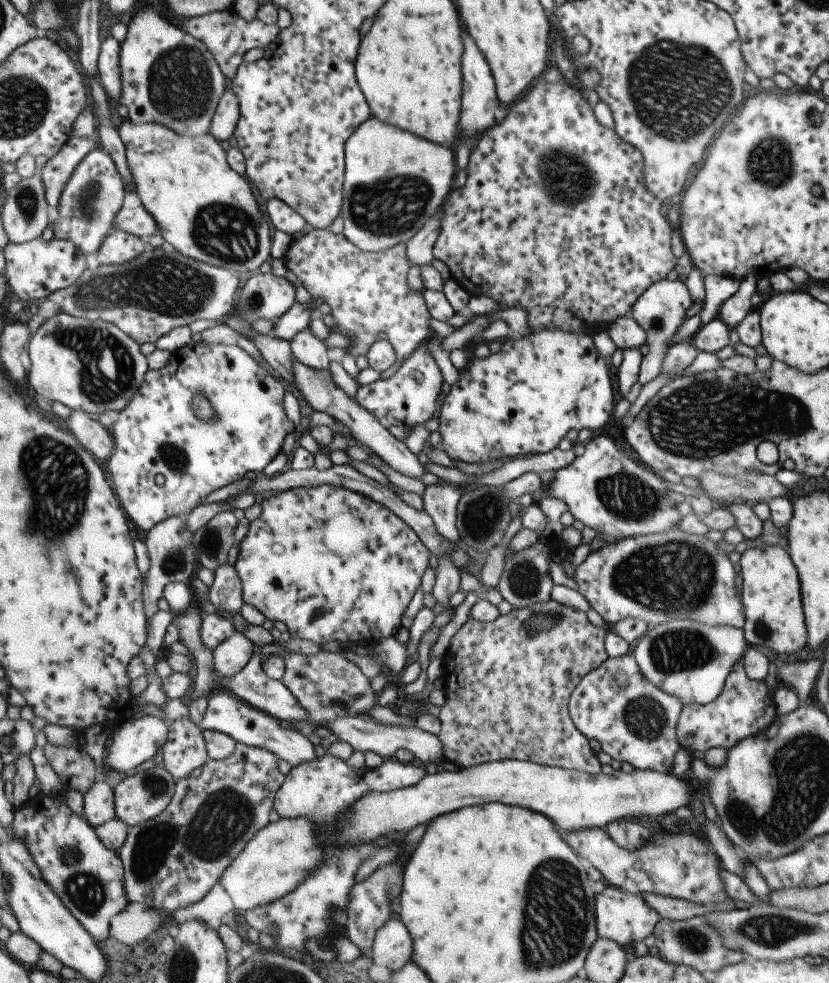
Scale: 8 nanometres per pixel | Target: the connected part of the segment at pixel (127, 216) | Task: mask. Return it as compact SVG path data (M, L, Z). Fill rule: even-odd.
M142 205L133 209L121 208L120 212L117 212L114 217L113 225L111 231L117 228L139 239L154 235L155 230L158 228L153 221L152 215L145 211Z

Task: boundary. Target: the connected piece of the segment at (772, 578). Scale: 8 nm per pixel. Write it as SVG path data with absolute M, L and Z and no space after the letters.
M779 546L749 547L741 554L736 568L741 581L745 643L769 648L777 654L800 652L806 644L806 629L803 626L799 578L788 552Z

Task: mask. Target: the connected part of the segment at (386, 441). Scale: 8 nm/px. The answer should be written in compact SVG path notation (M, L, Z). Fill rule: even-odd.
M294 360L292 372L295 388L297 388L313 411L324 412L341 422L348 429L355 442L363 445L363 447L367 447L371 453L374 453L395 472L412 479L420 480L425 471L422 464L419 464L416 456L411 454L403 443L391 436L387 429L381 427L377 423L377 420L374 420L374 417L369 415L369 412L360 408L354 400L349 399L339 388L336 388L333 382L331 382L331 378L329 378L327 369L315 371Z

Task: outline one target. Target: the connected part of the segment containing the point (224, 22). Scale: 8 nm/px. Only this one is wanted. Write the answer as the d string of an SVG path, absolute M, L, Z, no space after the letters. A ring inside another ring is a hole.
M231 6L223 11L214 11L200 16L187 17L181 22L181 31L189 34L195 40L200 41L215 60L219 71L225 78L232 79L237 66L243 61L243 54L249 49L263 49L267 44L271 44L280 31L275 24L266 25L259 22L257 18L251 22L245 22L241 16Z

